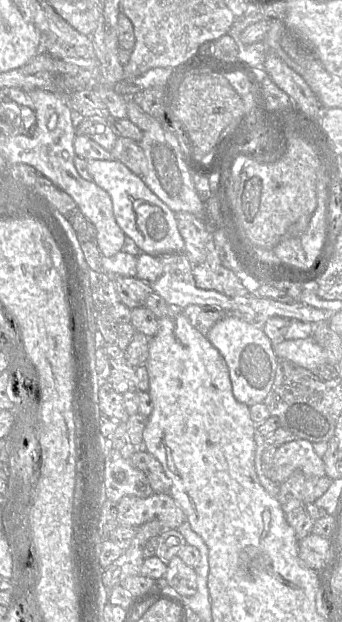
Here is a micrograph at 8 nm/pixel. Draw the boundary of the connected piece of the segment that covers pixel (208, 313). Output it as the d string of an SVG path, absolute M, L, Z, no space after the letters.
M189 305L182 311L190 324L205 337L216 322L227 317L237 317L249 323L253 322L250 316L240 311L225 309L219 306Z

